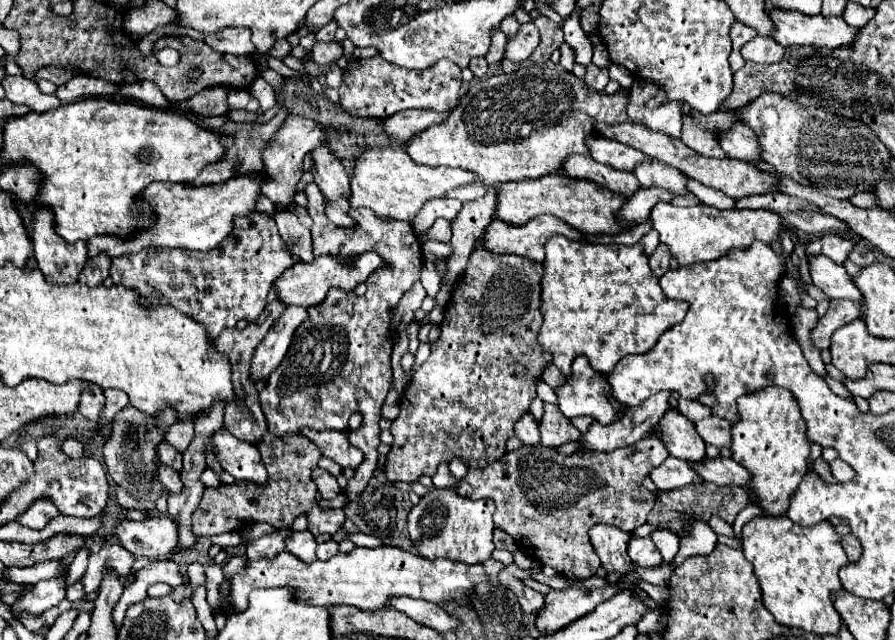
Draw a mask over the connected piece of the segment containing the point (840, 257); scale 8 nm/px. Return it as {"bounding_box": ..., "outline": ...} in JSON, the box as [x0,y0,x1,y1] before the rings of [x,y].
{"bounding_box":[806,235,854,265],"outline":[[[824,235],[824,237],[814,239],[806,245],[806,255],[826,255],[834,263],[842,265],[846,261],[852,245],[854,243],[850,239],[844,239],[840,235]]]}

